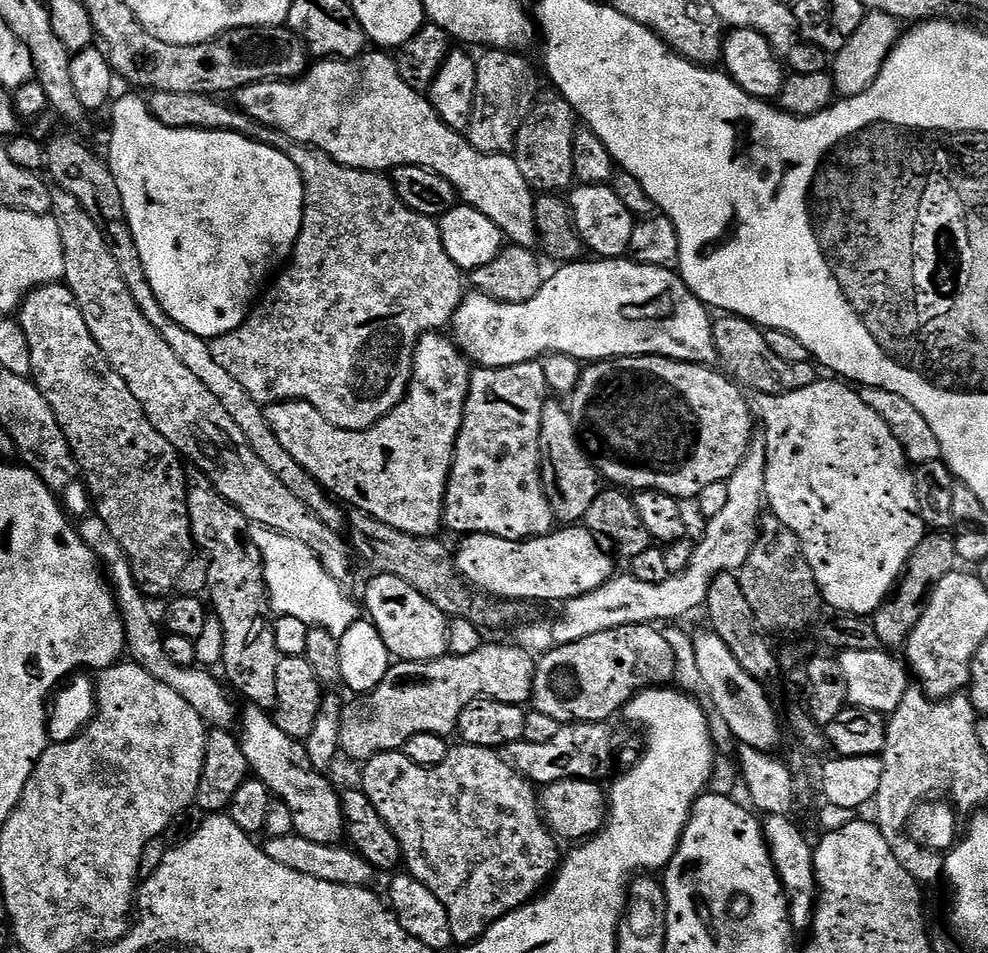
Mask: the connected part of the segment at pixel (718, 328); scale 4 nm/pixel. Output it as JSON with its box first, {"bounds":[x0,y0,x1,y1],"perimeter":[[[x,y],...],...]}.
{"bounds":[713,314,818,396],"perimeter":[[[724,314],[721,317],[721,320],[717,319],[713,323],[714,346],[719,363],[724,363],[727,375],[739,381],[745,389],[753,388],[753,393],[761,396],[781,396],[794,390],[806,390],[806,386],[818,379],[815,363],[786,362],[783,358],[778,358],[778,354],[770,350],[764,332],[757,325],[743,320],[741,316]]]}

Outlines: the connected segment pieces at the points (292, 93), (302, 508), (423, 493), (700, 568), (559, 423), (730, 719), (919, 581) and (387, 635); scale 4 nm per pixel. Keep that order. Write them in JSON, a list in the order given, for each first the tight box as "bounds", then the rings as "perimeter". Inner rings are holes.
[{"bounds":[234,50,537,247],"perimeter":[[[368,50],[354,60],[324,58],[295,80],[247,84],[236,89],[234,104],[252,120],[324,152],[347,168],[384,174],[393,168],[418,166],[436,172],[454,186],[463,203],[486,214],[515,247],[537,247],[537,193],[522,178],[515,155],[480,152],[446,126],[427,95],[406,86],[395,59],[383,51]]]},{"bounds":[51,188,353,586],"perimeter":[[[52,188],[52,210],[51,218],[58,222],[58,235],[62,238],[62,250],[64,251],[64,280],[66,287],[74,294],[78,306],[82,310],[82,318],[86,318],[86,326],[90,330],[92,337],[96,339],[96,345],[102,350],[102,354],[110,362],[110,366],[126,382],[130,394],[138,398],[142,410],[148,416],[148,420],[174,446],[181,457],[195,471],[201,472],[213,484],[216,492],[237,508],[253,525],[261,524],[265,530],[275,530],[282,536],[289,536],[300,543],[304,543],[310,551],[320,560],[326,570],[326,574],[341,586],[348,586],[352,580],[352,560],[353,553],[350,551],[350,544],[347,539],[340,537],[341,533],[337,529],[326,526],[306,507],[270,470],[266,470],[266,462],[254,454],[250,442],[246,442],[246,434],[226,414],[226,409],[202,382],[198,382],[197,376],[178,359],[178,354],[170,350],[170,346],[162,338],[160,332],[146,322],[142,310],[134,302],[130,290],[124,281],[122,270],[118,270],[118,262],[114,262],[114,254],[98,226],[94,226],[94,218],[82,210],[82,204],[78,202],[72,194],[66,194],[66,190]]]},{"bounds":[266,331,473,537],"perimeter":[[[439,331],[426,332],[421,340],[416,343],[412,381],[408,383],[407,394],[402,398],[402,402],[398,402],[398,406],[394,406],[392,413],[379,420],[373,428],[368,428],[365,432],[347,432],[341,428],[336,428],[326,418],[322,418],[322,414],[318,410],[314,410],[314,406],[310,406],[304,400],[284,400],[280,404],[267,405],[266,415],[268,424],[274,430],[278,442],[282,442],[282,446],[286,446],[290,458],[294,458],[294,462],[298,462],[303,466],[317,480],[320,487],[331,493],[337,501],[343,502],[345,505],[347,505],[346,503],[353,504],[351,507],[355,511],[370,514],[374,518],[378,518],[378,522],[386,522],[386,526],[394,526],[394,530],[402,530],[411,536],[435,537],[439,533],[436,531],[441,531],[444,522],[444,499],[448,493],[448,475],[452,472],[452,455],[456,452],[456,440],[460,436],[460,427],[462,426],[464,407],[466,406],[472,374],[473,369],[470,367],[469,359],[447,335],[444,337],[444,334]]]},{"bounds":[515,447,766,654],"perimeter":[[[749,447],[744,461],[726,483],[730,499],[726,501],[722,514],[707,521],[708,529],[705,530],[700,544],[698,540],[693,547],[686,570],[669,575],[668,580],[661,584],[638,582],[638,578],[631,574],[613,575],[598,590],[567,601],[563,605],[564,613],[557,620],[525,623],[515,633],[515,643],[527,652],[543,654],[559,645],[578,642],[582,638],[590,638],[590,634],[614,630],[618,626],[655,625],[660,622],[656,620],[676,620],[679,616],[690,615],[695,608],[703,609],[707,605],[708,591],[714,578],[718,578],[723,572],[739,573],[740,567],[746,562],[746,558],[750,558],[762,535],[760,507],[763,509],[766,504],[766,454],[763,447]]]},{"bounds":[540,398,602,526],"perimeter":[[[553,398],[545,399],[542,410],[542,426],[540,427],[540,477],[544,483],[544,496],[550,502],[552,515],[561,525],[572,526],[583,521],[586,510],[594,503],[594,498],[602,491],[602,477],[592,463],[591,456],[584,450],[580,443],[579,435],[567,407],[564,408]]]},{"bounds":[692,630,780,753],"perimeter":[[[705,630],[698,633],[692,640],[692,652],[696,655],[696,672],[712,695],[711,707],[726,718],[735,739],[743,746],[771,753],[772,747],[780,740],[780,728],[770,712],[768,696],[764,693],[765,685],[742,670],[738,658],[730,654],[726,642],[722,642],[716,632]]]},{"bounds":[870,530,958,650],"perimeter":[[[932,530],[925,535],[922,542],[910,554],[904,567],[904,575],[900,577],[893,593],[884,601],[880,609],[871,617],[870,623],[878,634],[881,645],[888,650],[903,649],[911,636],[911,632],[922,618],[925,604],[938,582],[954,571],[958,564],[956,541],[947,531]]]},{"bounds":[362,574,449,661],"perimeter":[[[383,574],[371,577],[373,580],[364,588],[362,608],[367,619],[382,634],[382,642],[386,642],[389,653],[397,661],[437,660],[449,651],[448,627],[449,617],[444,615],[434,602],[422,598],[414,586],[402,582],[402,578],[394,578]]]}]

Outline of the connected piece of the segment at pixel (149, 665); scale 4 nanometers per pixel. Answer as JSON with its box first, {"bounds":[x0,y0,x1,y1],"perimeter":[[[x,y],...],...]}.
{"bounds":[78,514,238,729],"perimeter":[[[89,514],[84,521],[79,521],[78,531],[82,542],[86,542],[86,546],[90,546],[90,550],[102,565],[103,575],[111,587],[113,596],[116,597],[116,606],[120,610],[120,617],[124,623],[126,652],[131,663],[142,666],[142,670],[146,670],[146,674],[158,678],[158,682],[162,682],[162,686],[170,686],[170,690],[174,690],[174,694],[179,694],[186,702],[186,706],[192,707],[198,714],[198,718],[202,718],[209,729],[231,729],[233,727],[231,724],[237,723],[238,708],[236,712],[231,698],[228,697],[229,689],[223,683],[220,685],[211,676],[213,673],[203,667],[182,668],[174,666],[174,662],[170,662],[164,649],[161,625],[158,623],[157,617],[156,620],[152,617],[152,612],[148,609],[149,601],[136,584],[130,562],[126,558],[122,546],[118,546],[118,538],[114,538],[114,534],[110,534],[110,530],[106,530],[106,522],[102,522],[102,518],[98,515]]]}

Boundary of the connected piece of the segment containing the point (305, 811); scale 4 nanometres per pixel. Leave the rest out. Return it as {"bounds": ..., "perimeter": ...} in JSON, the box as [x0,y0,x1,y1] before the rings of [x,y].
{"bounds":[238,704,346,845],"perimeter":[[[248,704],[245,709],[238,720],[239,727],[244,727],[244,733],[239,733],[238,739],[246,754],[251,775],[261,780],[275,799],[290,806],[298,836],[314,843],[339,845],[346,836],[340,805],[341,793],[332,789],[325,773],[314,771],[303,743],[282,734],[275,719],[265,709],[256,704]]]}

